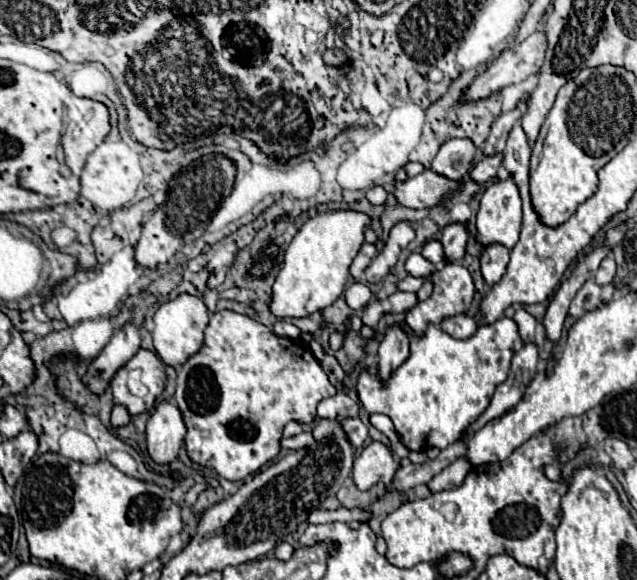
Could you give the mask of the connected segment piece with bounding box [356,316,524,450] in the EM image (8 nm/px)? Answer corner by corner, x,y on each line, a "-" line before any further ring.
506,316
478,326
476,334
466,340
450,338
442,328
430,324
426,334
410,336
410,356
388,380
362,370
356,380
356,392
366,412
380,412
392,418
408,450
444,450
488,408
494,388
508,378
510,360
522,346
518,324

